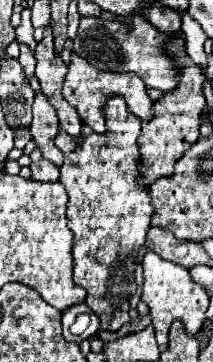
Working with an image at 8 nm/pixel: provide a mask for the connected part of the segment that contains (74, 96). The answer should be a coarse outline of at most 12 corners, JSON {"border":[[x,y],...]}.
{"border":[[72,54],[62,94],[82,122],[106,132],[104,106],[122,96],[128,112],[152,118],[154,100],[134,74],[100,72]]}

